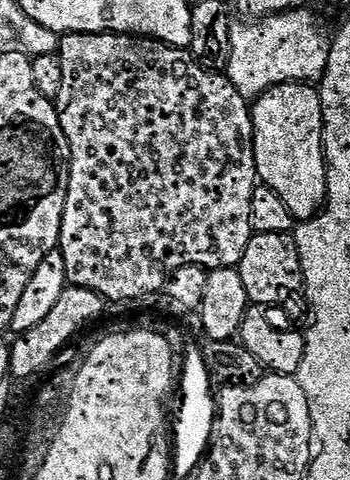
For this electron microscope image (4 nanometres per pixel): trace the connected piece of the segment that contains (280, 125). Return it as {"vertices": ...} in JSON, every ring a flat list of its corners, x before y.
{"vertices":[[286,82,269,88,254,99,251,106,251,127,255,142,255,172,258,181,268,186,281,200,296,220,315,217,327,201,327,159,323,153,323,109,319,91,306,82]]}

